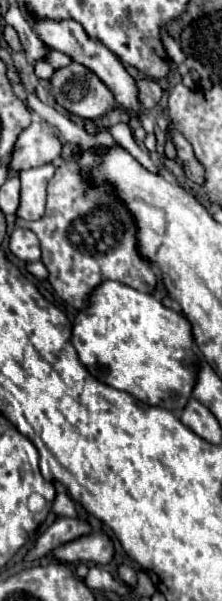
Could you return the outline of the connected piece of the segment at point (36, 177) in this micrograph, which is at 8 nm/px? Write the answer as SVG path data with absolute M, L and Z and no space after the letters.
M45 164L21 172L21 206L17 210L19 218L39 220L45 214L45 200L47 200L45 190L53 174L55 174L53 164Z

